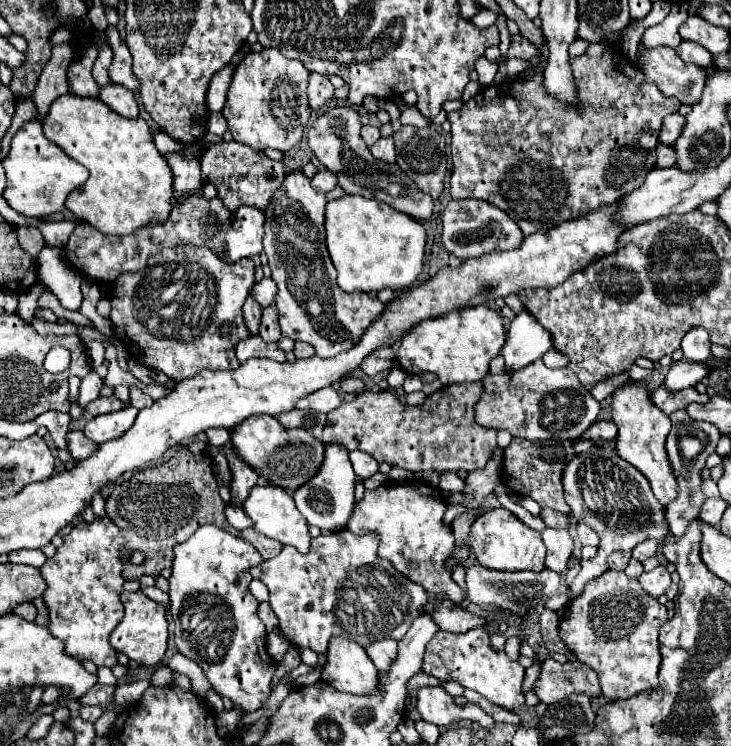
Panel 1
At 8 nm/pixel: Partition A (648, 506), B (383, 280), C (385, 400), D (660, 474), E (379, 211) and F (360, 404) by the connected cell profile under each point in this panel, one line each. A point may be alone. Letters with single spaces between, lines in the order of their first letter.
A
B E
C F
D

